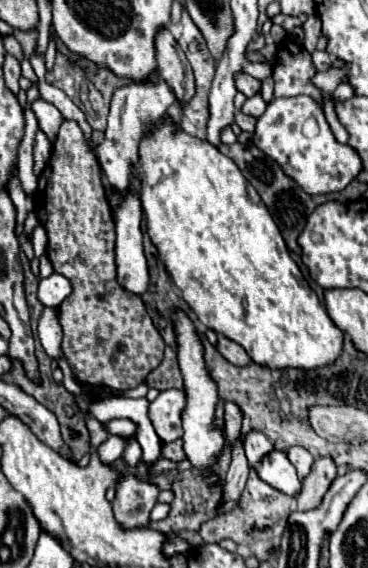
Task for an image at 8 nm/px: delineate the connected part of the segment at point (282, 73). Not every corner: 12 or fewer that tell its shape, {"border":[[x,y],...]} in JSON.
{"border":[[284,38],[272,68],[274,96],[312,96],[310,52]]}

